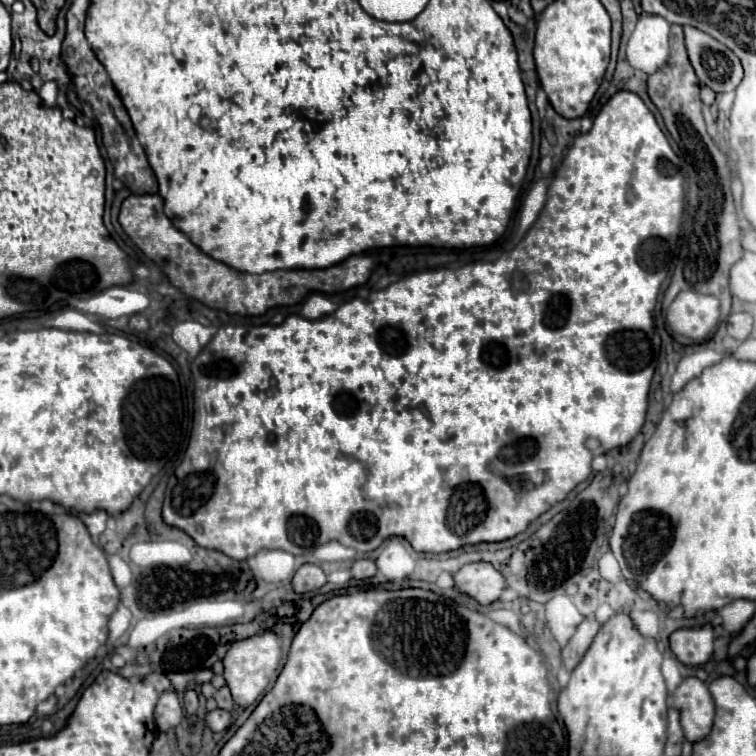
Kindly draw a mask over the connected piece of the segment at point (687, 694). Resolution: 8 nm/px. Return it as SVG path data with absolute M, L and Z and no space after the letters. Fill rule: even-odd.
M686 677L672 693L672 705L680 711L680 723L688 741L700 741L710 733L714 701L704 681L698 677Z

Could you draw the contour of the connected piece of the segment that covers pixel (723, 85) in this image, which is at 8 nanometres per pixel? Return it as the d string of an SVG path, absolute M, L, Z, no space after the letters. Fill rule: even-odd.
M690 25L684 27L684 39L700 85L710 87L714 93L734 91L740 85L742 63L726 45Z

